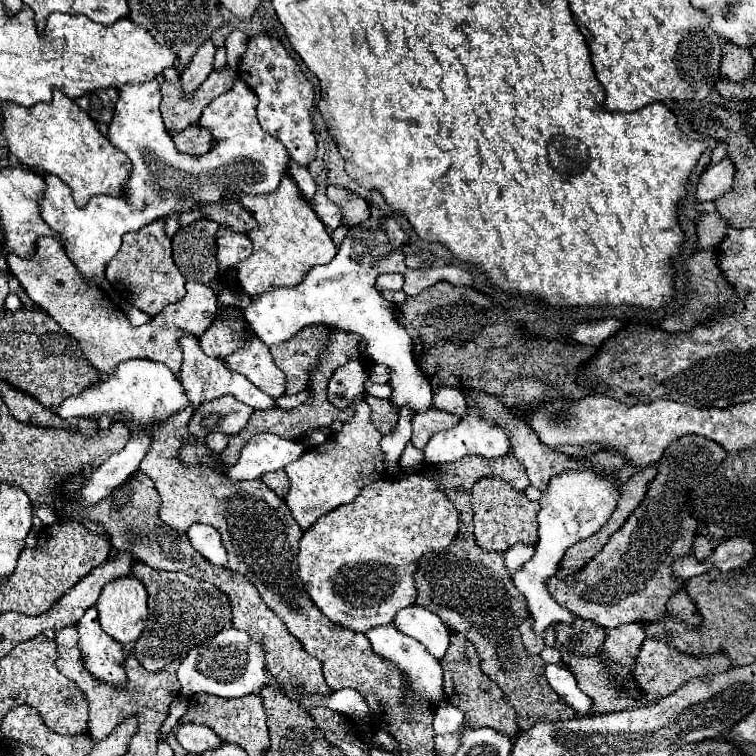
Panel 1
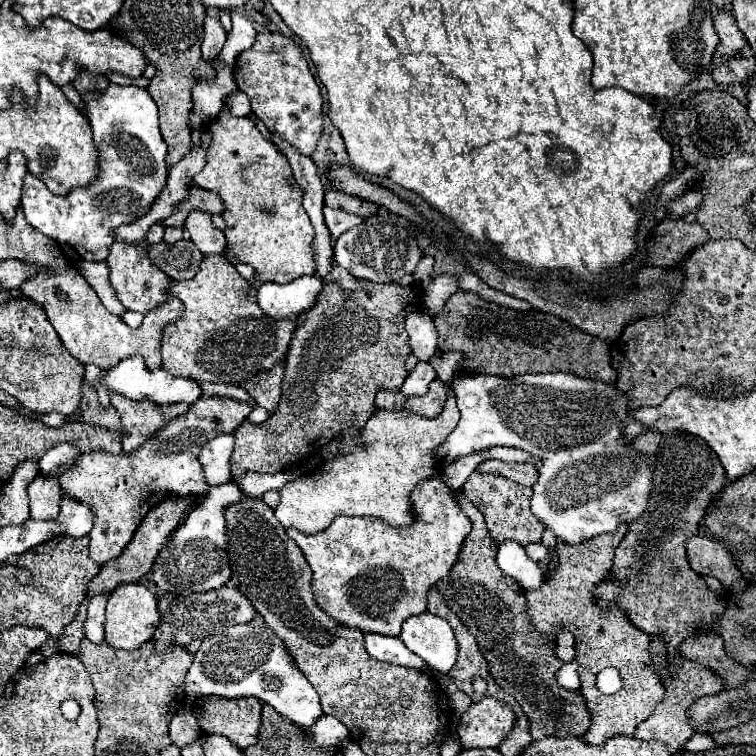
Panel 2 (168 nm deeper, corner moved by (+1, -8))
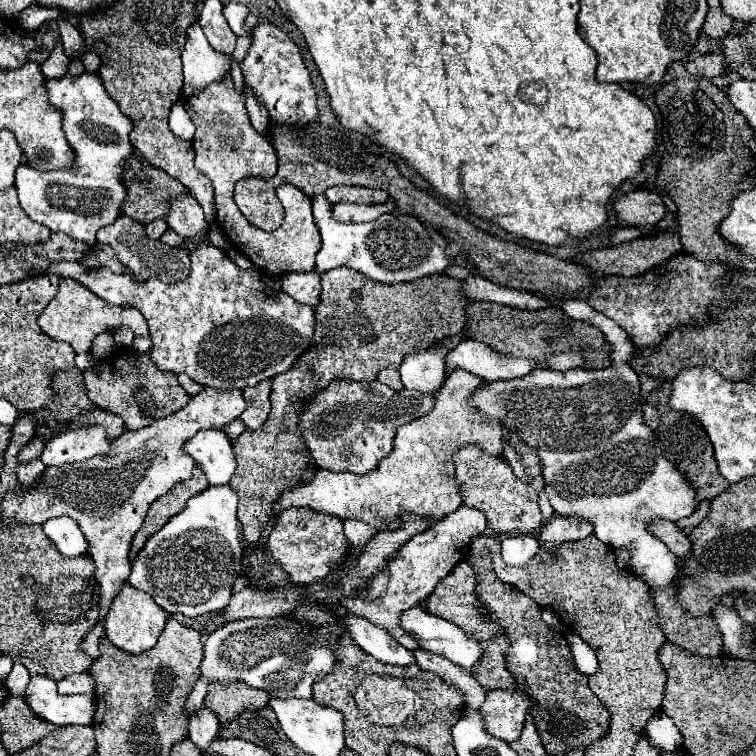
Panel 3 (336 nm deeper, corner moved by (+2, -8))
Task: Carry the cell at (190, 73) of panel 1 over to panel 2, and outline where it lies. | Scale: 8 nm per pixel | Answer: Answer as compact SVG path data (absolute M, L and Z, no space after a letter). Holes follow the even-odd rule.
M205 15L205 39L201 43L201 53L205 61L212 61L218 57L225 42L227 40L227 33L219 21L219 17L215 15Z

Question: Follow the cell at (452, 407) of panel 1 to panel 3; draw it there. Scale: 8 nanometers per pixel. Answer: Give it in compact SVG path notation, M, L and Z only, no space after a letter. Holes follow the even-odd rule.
M340 379L308 401L308 407L300 419L300 429L320 469L364 475L392 451L396 427L430 413L432 407L434 395L420 395L420 391L410 389L394 393L380 381L356 383Z

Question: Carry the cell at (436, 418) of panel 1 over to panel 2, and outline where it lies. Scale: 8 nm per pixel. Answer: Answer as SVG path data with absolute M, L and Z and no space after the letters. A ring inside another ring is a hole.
M451 389L443 411L433 419L405 411L377 411L361 431L359 443L365 443L365 447L357 449L353 455L325 461L311 475L279 489L281 499L273 509L275 517L285 529L293 527L305 535L327 529L339 515L377 517L397 529L413 525L415 517L409 503L411 491L421 481L441 473L441 463L435 457L435 451L457 427L457 421L459 409Z

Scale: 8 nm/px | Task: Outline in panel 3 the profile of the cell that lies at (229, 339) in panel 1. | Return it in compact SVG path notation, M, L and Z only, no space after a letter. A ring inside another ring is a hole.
M202 243L196 251L192 251L192 273L180 281L180 283L162 283L160 279L148 279L146 283L134 283L128 275L116 275L114 271L108 271L106 267L100 267L100 271L84 271L84 265L82 263L68 263L68 261L60 261L60 263L52 263L52 267L48 267L48 271L44 271L42 275L48 275L48 273L58 273L62 277L70 277L70 279L76 279L78 283L82 283L86 289L90 289L92 293L96 293L100 299L104 299L108 305L128 305L128 307L136 307L142 311L142 315L148 319L150 323L150 337L152 337L152 351L150 351L150 357L152 361L156 363L156 367L160 371L170 371L174 375L188 375L190 379L194 379L196 383L200 383L202 387L214 387L214 389L244 389L244 387L254 387L256 383L264 381L264 379L272 379L284 371L290 369L290 365L294 363L294 359L310 345L310 339L312 339L312 333L314 333L314 309L308 307L308 305L302 305L302 303L296 303L290 295L284 295L284 291L276 291L272 287L266 287L264 281L262 281L262 273L258 269L252 269L252 271L244 271L240 269L236 263L232 263L228 259L228 255L210 245L210 243Z

